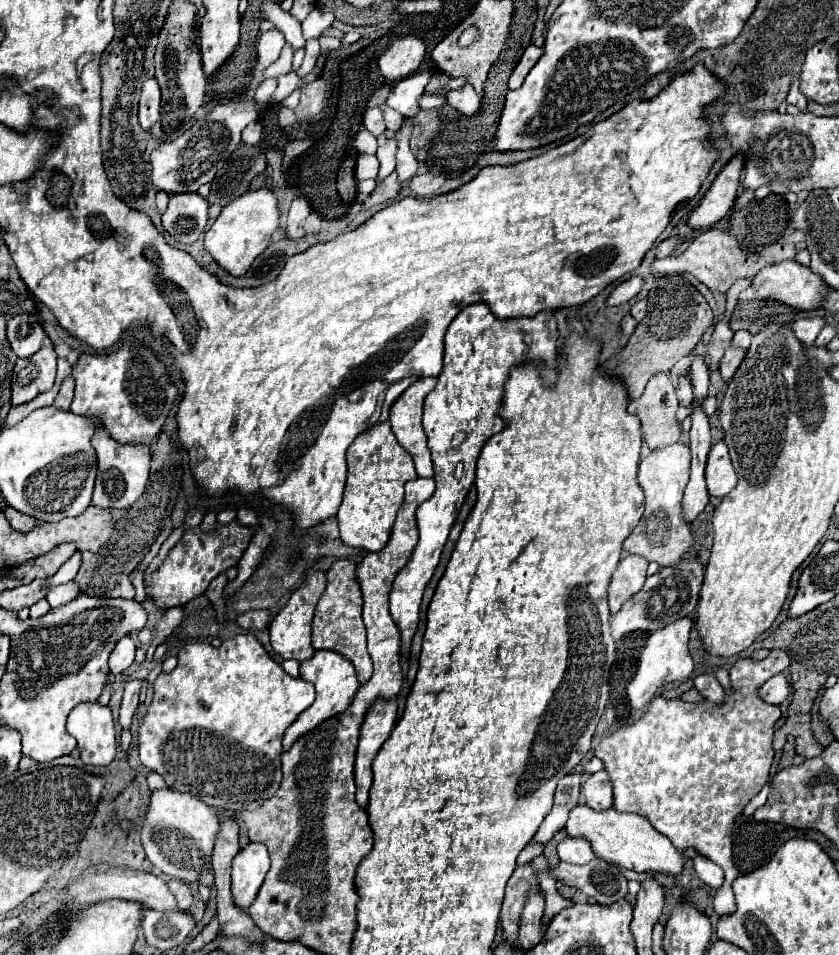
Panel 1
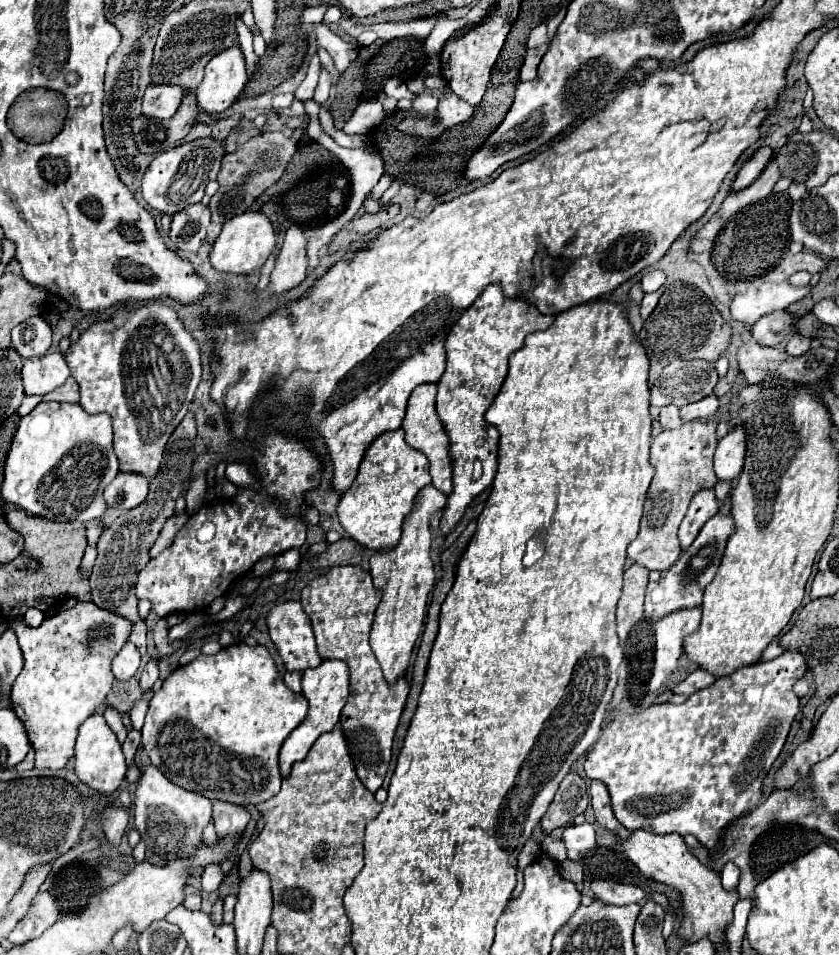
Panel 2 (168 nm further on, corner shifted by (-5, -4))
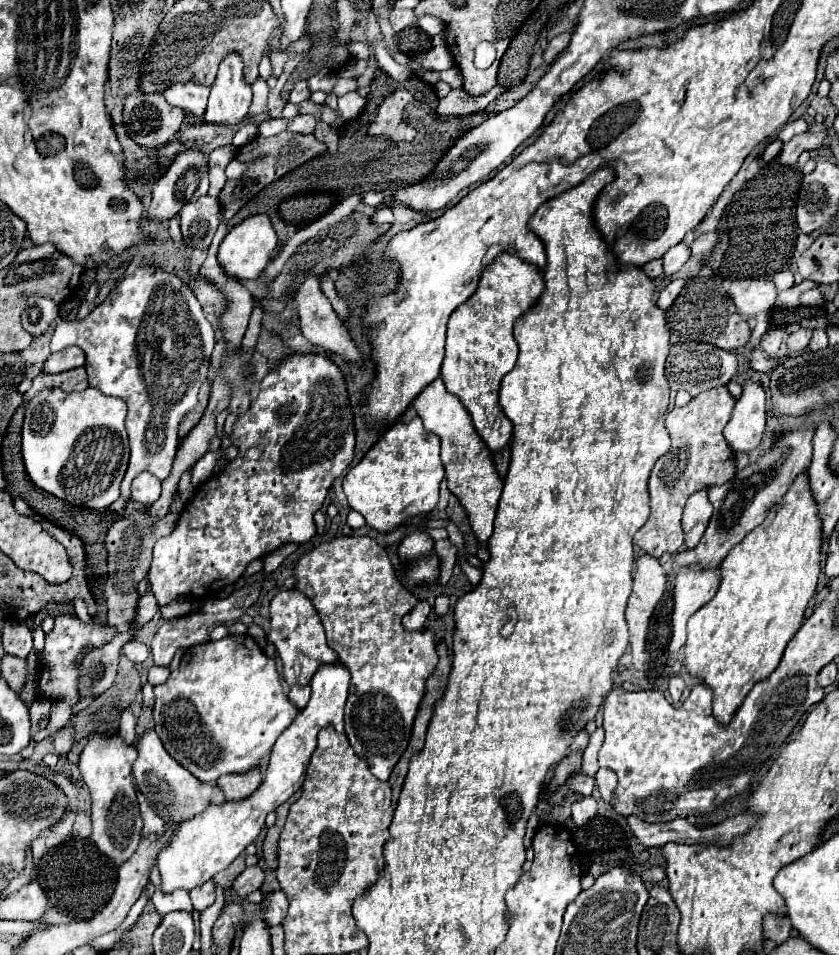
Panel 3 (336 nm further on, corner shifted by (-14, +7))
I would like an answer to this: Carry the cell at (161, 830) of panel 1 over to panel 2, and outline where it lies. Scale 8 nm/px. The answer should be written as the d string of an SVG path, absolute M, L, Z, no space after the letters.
M148 764L142 768L134 792L134 824L144 844L158 856L188 858L194 854L204 826L212 820L212 802L198 794L172 784L164 774Z

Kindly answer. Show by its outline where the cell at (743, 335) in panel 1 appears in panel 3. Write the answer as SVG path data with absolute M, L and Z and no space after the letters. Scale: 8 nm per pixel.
M803 281L799 285L793 285L793 287L785 289L785 291L781 291L777 295L777 301L775 301L773 309L777 311L777 309L797 309L797 307L801 307L801 301L799 301L801 293L805 293L807 289L813 289L813 287L817 287L817 285L811 283L811 281Z

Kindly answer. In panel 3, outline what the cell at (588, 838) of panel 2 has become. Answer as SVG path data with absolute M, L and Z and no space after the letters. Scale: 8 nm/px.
M581 797L573 803L573 823L575 827L585 827L597 817L597 801L593 797Z

